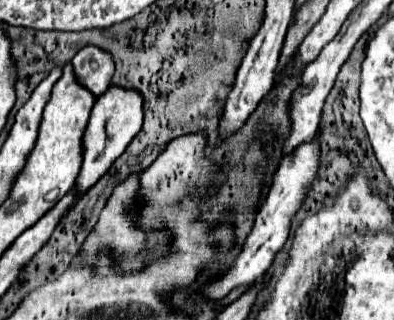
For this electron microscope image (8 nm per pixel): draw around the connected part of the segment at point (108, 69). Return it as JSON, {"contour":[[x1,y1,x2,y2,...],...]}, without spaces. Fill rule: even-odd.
{"contour":[[83,46,71,60,77,80,89,88,95,96,103,94,113,78,115,62,111,52,99,48,99,46]]}

